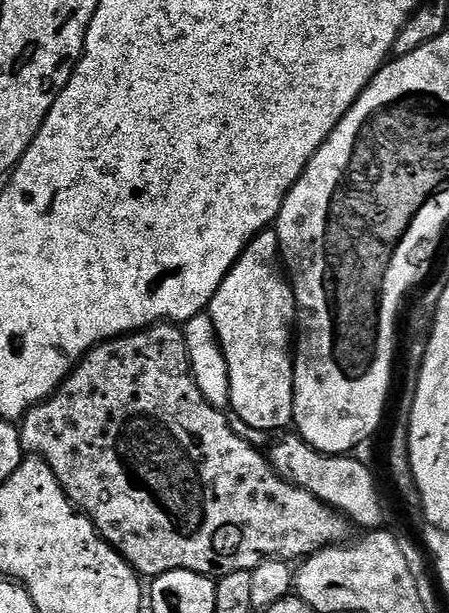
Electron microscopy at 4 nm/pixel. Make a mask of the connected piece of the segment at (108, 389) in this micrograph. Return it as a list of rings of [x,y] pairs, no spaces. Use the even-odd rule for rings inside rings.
[[[173,323],[152,325],[150,329],[141,329],[137,333],[130,333],[112,341],[102,341],[100,345],[96,345],[86,357],[78,361],[69,378],[53,392],[53,396],[33,406],[21,418],[19,428],[22,450],[26,454],[40,457],[47,463],[47,467],[51,467],[51,471],[55,471],[55,479],[59,479],[69,502],[88,517],[89,522],[97,529],[97,534],[112,549],[119,551],[125,562],[145,579],[180,569],[216,578],[231,571],[252,571],[259,567],[259,563],[274,559],[293,563],[326,549],[329,545],[341,545],[348,538],[345,536],[348,535],[349,529],[351,530],[350,522],[337,510],[315,499],[315,495],[284,481],[273,470],[268,456],[262,450],[243,443],[243,439],[239,439],[235,431],[231,431],[229,417],[222,410],[211,407],[207,399],[203,399],[203,391],[197,389],[193,373],[189,370],[185,334]]]

